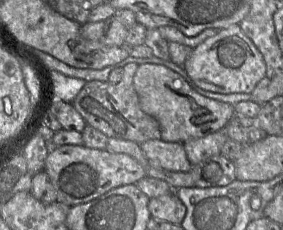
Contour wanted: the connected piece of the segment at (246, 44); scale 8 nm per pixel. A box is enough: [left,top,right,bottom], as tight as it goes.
[183,25,266,94]

